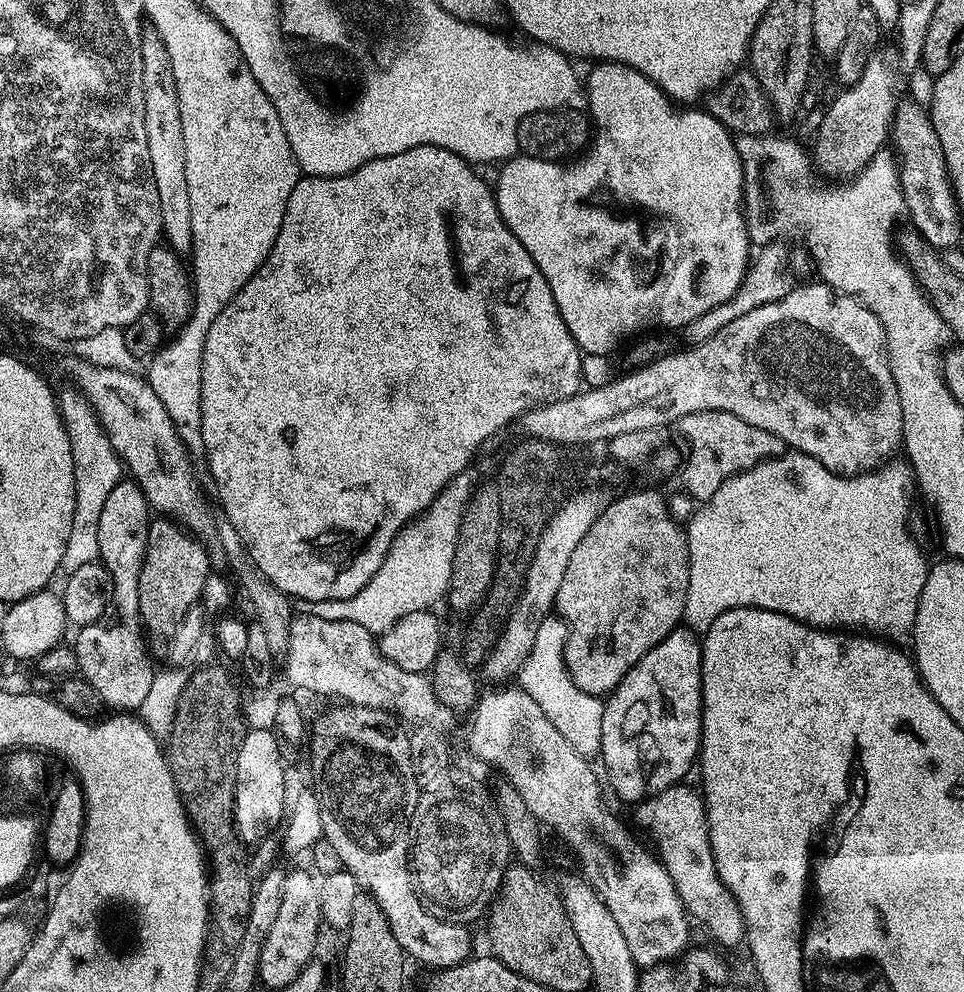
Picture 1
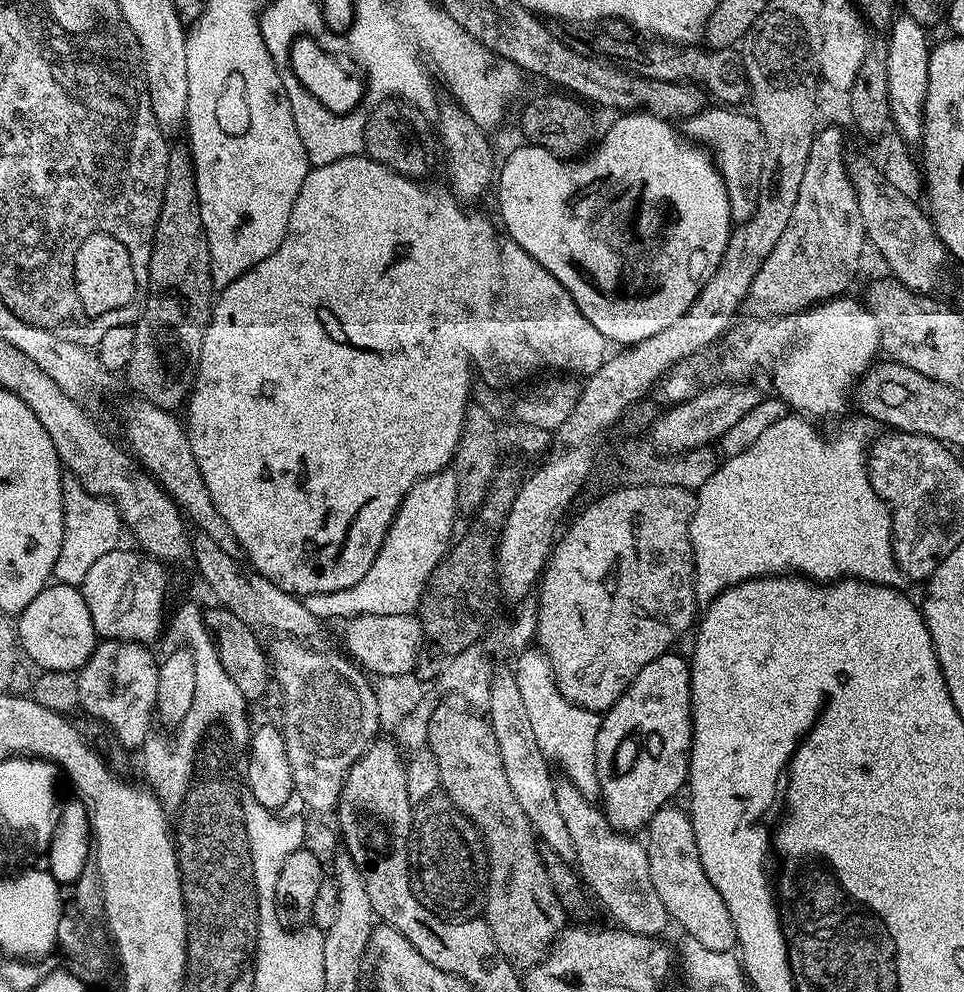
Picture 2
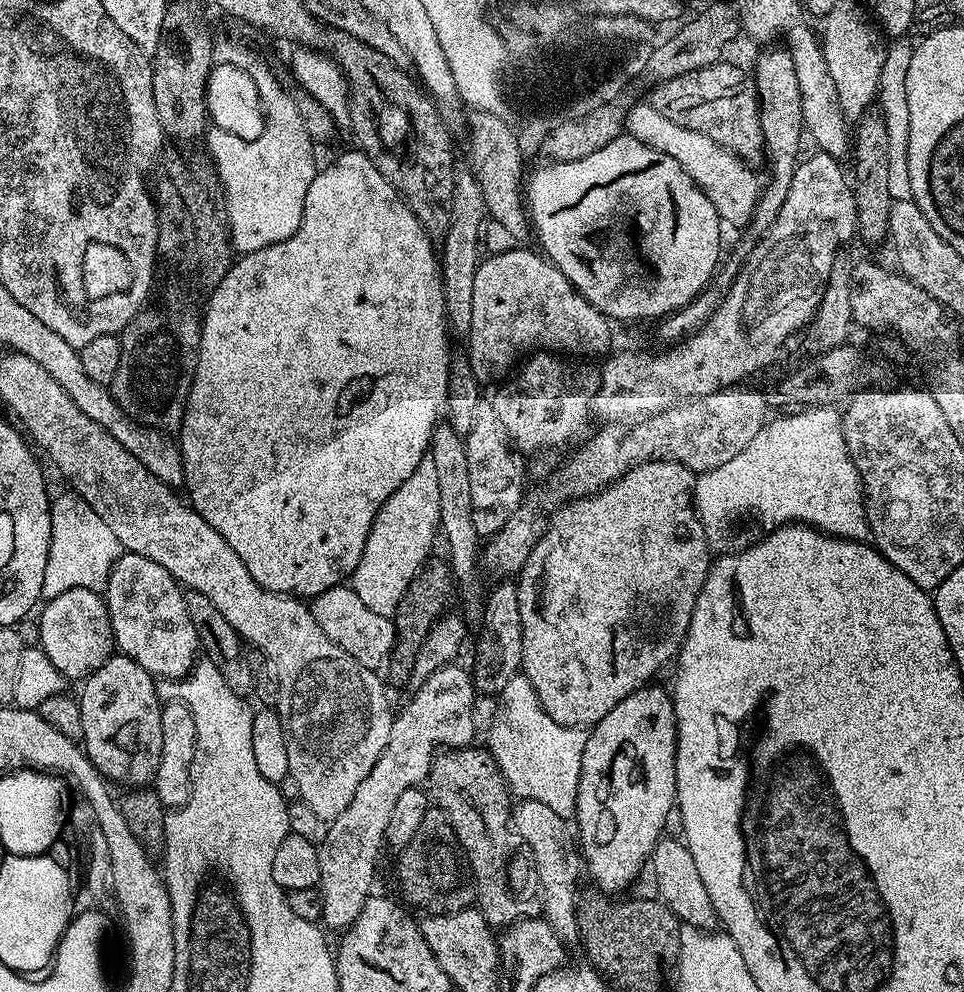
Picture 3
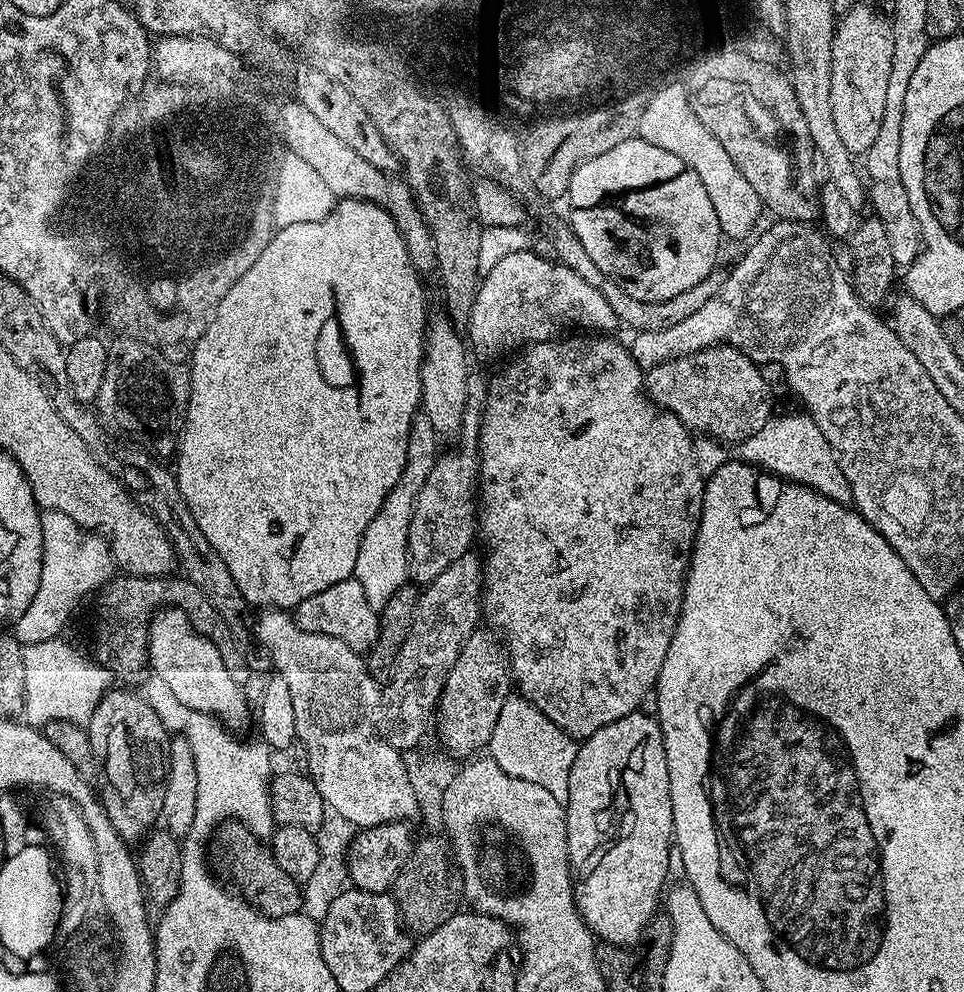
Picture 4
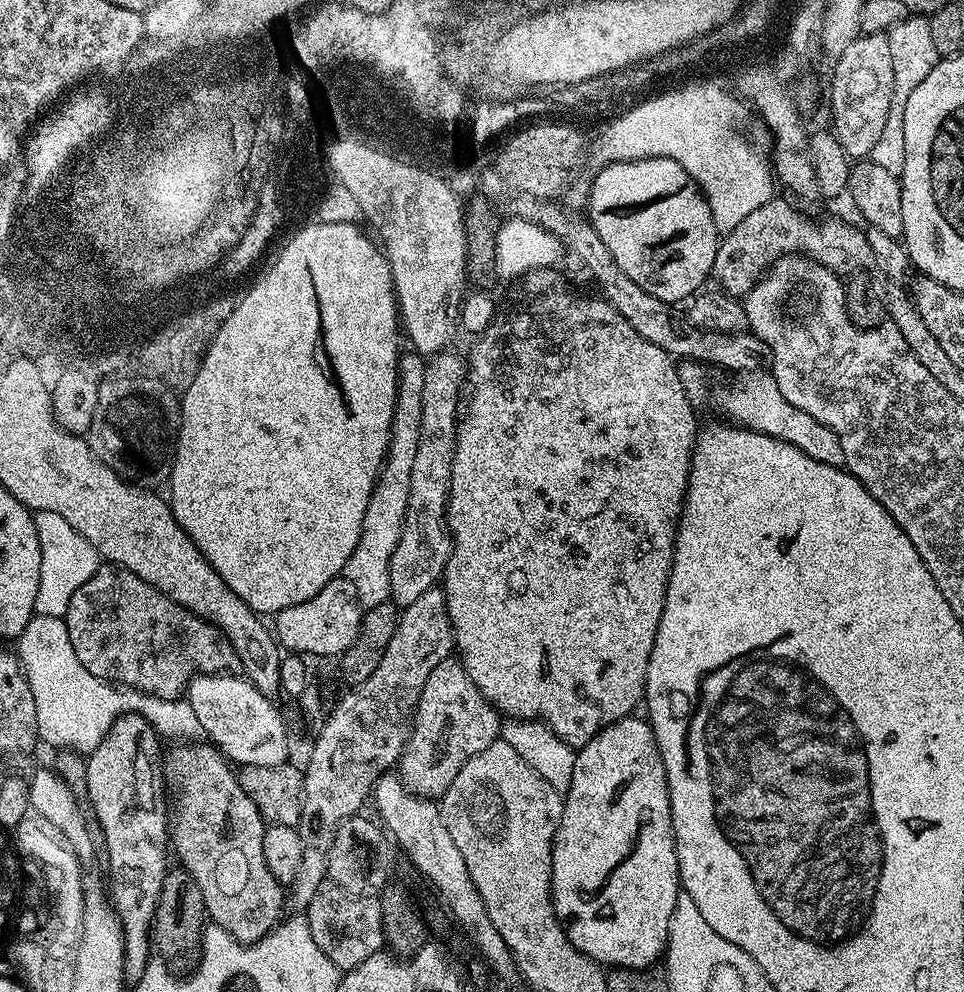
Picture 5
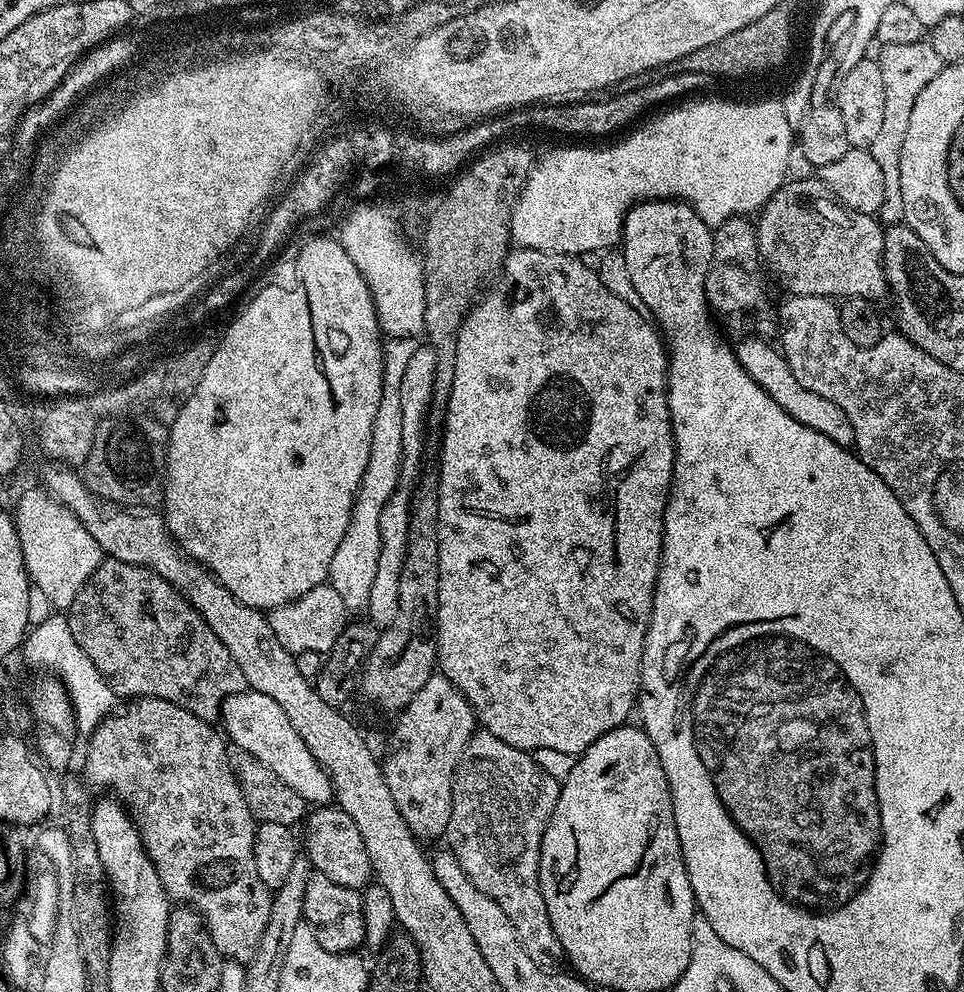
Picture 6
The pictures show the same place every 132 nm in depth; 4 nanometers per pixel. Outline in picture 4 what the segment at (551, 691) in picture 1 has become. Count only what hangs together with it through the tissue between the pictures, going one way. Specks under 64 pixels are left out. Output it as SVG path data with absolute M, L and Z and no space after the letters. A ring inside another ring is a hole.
M512 694L502 706L502 711L498 713L498 723L494 725L494 734L490 734L486 752L494 763L502 766L502 770L506 770L506 774L514 774L514 778L523 778L526 782L535 782L536 785L550 790L550 794L554 794L554 798L558 798L560 804L567 805L570 790L570 766L574 766L577 747L577 741L567 736L557 724L550 722L550 718L542 714L542 710L538 710L523 696Z

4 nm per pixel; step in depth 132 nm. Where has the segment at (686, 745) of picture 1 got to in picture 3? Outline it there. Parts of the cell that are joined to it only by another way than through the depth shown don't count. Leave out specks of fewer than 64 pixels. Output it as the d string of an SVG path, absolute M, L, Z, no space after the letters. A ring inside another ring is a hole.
M652 682L634 690L634 694L622 698L622 702L618 702L618 706L614 706L614 710L610 710L610 714L606 714L606 718L602 718L602 722L593 724L586 738L586 750L582 750L582 774L578 778L578 802L576 803L574 828L578 833L578 847L583 867L586 869L587 875L589 872L596 879L594 884L597 889L607 894L620 894L616 892L631 886L632 879L643 868L645 870L646 865L651 861L656 844L664 836L663 822L666 821L666 814L674 806L676 806L676 715L669 689L667 687L659 688L656 682Z

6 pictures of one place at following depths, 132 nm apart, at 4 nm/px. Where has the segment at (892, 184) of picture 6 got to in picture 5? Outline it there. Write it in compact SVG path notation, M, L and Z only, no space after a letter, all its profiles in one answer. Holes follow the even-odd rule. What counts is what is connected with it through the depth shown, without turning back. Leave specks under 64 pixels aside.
M909 14L886 35L890 42L890 54L894 65L894 94L890 98L890 115L886 117L886 126L882 129L870 158L878 166L885 168L889 174L900 177L906 166L906 98L914 94L914 89L926 79L926 74L930 74L930 70L934 70L934 66L942 57L934 48L927 15Z

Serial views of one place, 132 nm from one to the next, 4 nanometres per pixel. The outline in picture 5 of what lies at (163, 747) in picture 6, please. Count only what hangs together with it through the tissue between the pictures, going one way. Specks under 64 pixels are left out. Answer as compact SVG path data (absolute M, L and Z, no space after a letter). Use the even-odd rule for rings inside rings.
M184 742L163 761L169 781L176 783L180 801L174 804L174 819L170 824L170 848L184 868L198 882L202 890L205 913L217 928L226 930L240 944L257 944L267 932L281 923L286 912L286 888L270 874L266 858L262 854L262 838L266 822L260 816L258 806L242 790L237 773L223 752L211 743Z

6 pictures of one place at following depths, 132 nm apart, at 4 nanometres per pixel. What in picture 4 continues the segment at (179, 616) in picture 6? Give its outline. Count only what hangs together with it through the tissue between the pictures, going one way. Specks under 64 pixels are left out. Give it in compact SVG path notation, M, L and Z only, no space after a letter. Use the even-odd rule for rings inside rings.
M120 574L109 580L99 592L95 593L95 600L96 625L92 628L93 653L91 652L91 655L96 663L108 669L109 673L136 672L140 667L145 667L148 664L148 625L160 609L170 607L182 610L188 616L192 629L199 636L204 636L210 642L214 642L214 646L218 646L218 654L222 654L222 662L226 662L226 670L230 670L230 678L234 678L234 682L244 686L247 685L247 680L252 676L251 670L248 669L248 660L244 657L247 656L245 649L240 647L239 642L234 638L234 634L230 634L230 626L226 626L222 614L218 614L218 610L214 610L214 605L210 603L210 598L206 598L206 594L202 594L202 590L198 590L198 586L194 586L194 582L185 580L183 575L173 574L165 578L162 576Z

